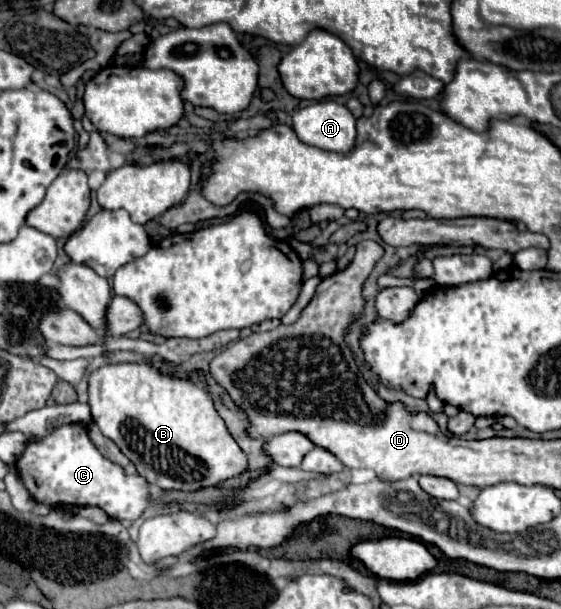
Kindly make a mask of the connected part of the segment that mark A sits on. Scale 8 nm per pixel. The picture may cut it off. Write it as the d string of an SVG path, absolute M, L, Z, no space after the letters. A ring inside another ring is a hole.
M317 101L313 105L307 105L303 109L297 109L293 113L293 131L297 137L313 147L325 149L325 151L351 151L351 143L355 143L355 117L345 105L339 105L335 101Z

